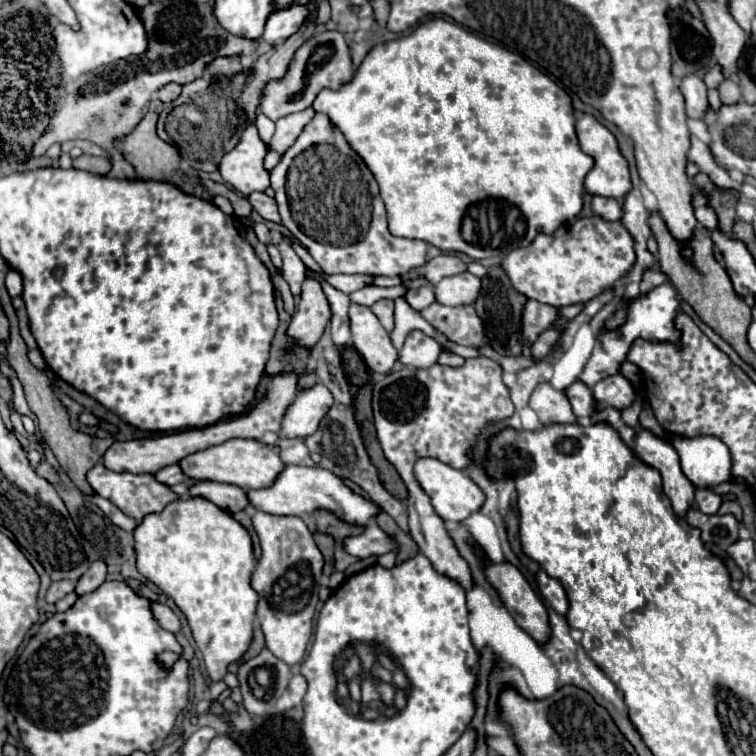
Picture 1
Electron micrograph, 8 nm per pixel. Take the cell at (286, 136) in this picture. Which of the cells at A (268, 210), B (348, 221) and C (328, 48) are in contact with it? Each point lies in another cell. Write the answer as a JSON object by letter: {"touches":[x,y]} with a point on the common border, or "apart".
{"A":"apart","B":{"touches":[298,134]},"C":{"touches":[293,113]}}

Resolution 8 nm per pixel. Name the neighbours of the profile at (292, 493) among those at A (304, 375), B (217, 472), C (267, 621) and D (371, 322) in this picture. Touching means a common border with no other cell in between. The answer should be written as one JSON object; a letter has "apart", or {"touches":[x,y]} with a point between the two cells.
{"A":"apart","B":{"touches":[269,485]},"C":{"touches":[276,514]},"D":"apart"}

